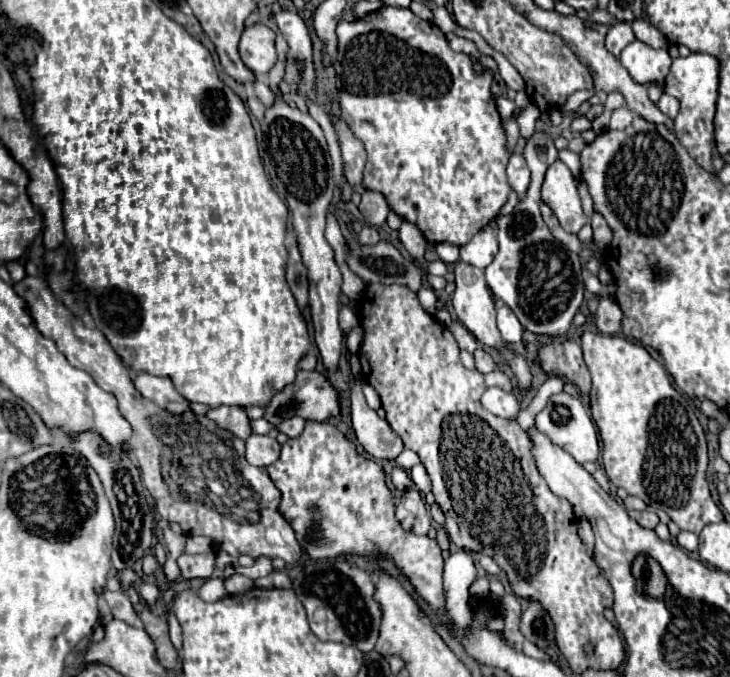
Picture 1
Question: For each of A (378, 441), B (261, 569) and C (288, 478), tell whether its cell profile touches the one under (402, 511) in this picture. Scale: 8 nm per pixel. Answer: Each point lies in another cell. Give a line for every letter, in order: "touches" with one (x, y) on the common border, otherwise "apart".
A: apart
B: apart
C: touches (401, 524)

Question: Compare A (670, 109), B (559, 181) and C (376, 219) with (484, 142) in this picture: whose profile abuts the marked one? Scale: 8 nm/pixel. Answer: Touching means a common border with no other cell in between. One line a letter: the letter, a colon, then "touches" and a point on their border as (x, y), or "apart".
A: apart
B: apart
C: touches (381, 194)

